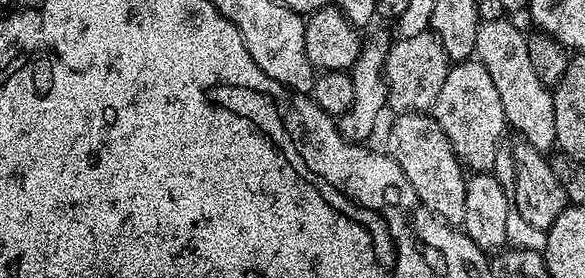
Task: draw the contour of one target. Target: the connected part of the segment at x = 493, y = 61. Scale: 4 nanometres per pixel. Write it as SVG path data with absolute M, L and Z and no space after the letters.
M510 18L499 20L482 20L478 25L476 34L476 56L481 60L482 65L488 70L488 75L492 78L492 83L496 85L496 90L500 93L500 102L504 105L506 123L511 129L519 132L521 139L530 144L537 152L549 153L549 148L555 147L556 140L556 119L553 113L554 93L544 82L540 82L536 70L532 67L532 61L528 58L528 46L526 45L527 33L521 32Z

